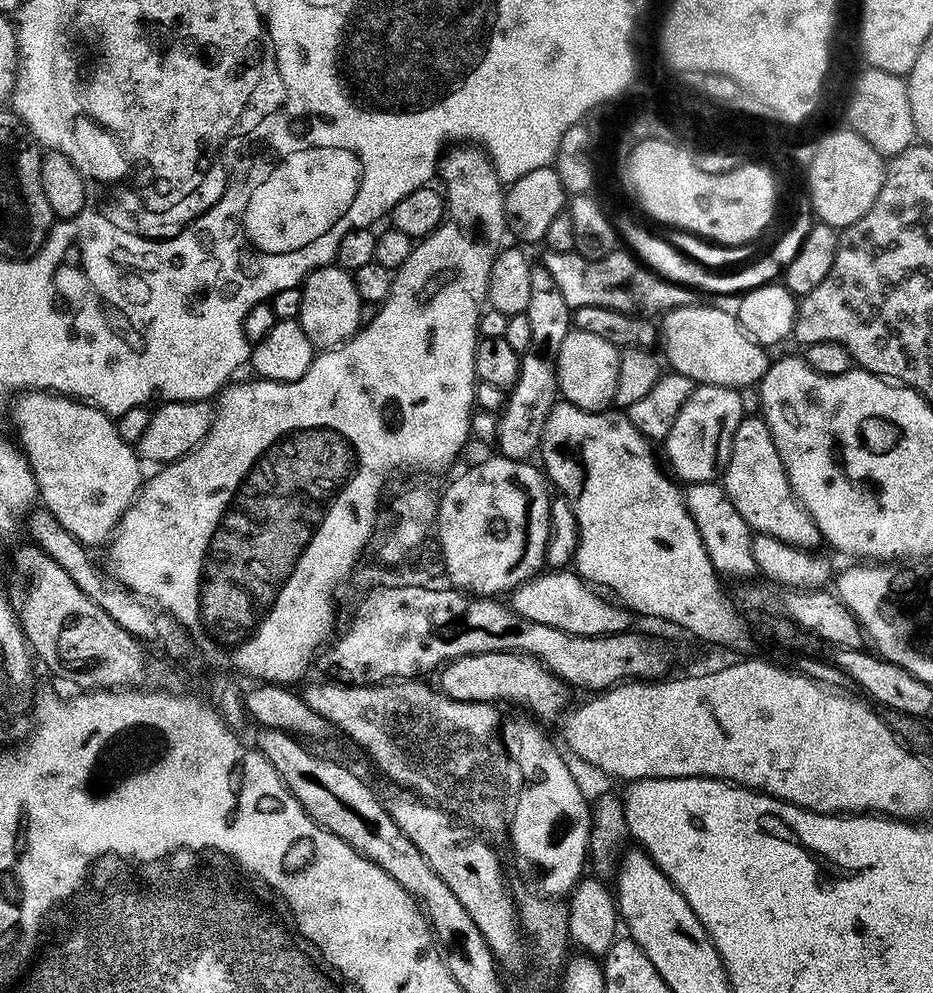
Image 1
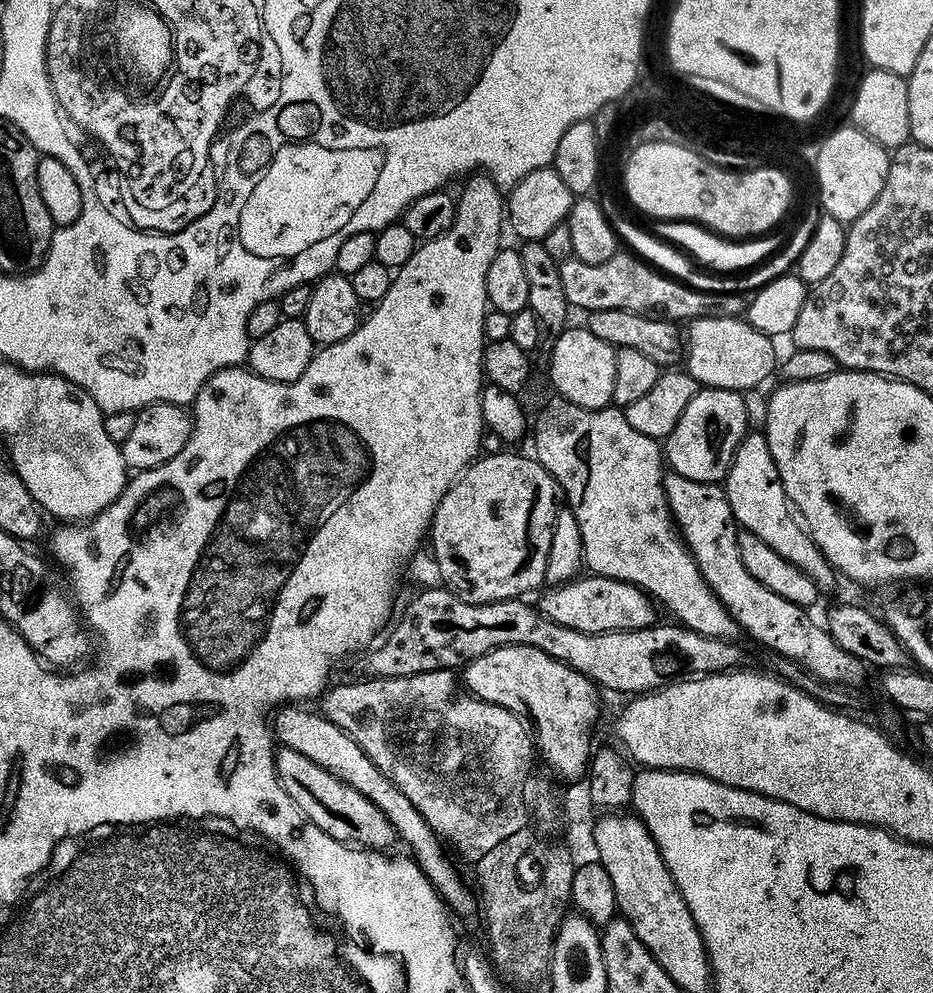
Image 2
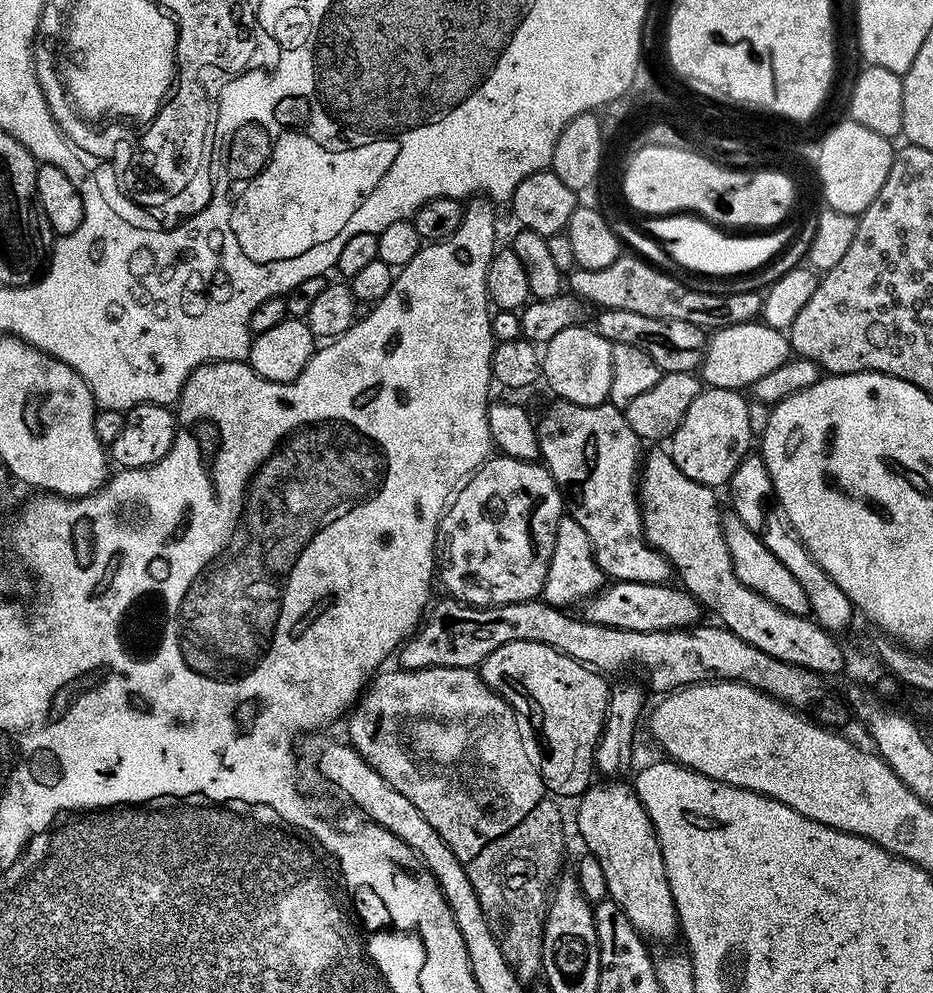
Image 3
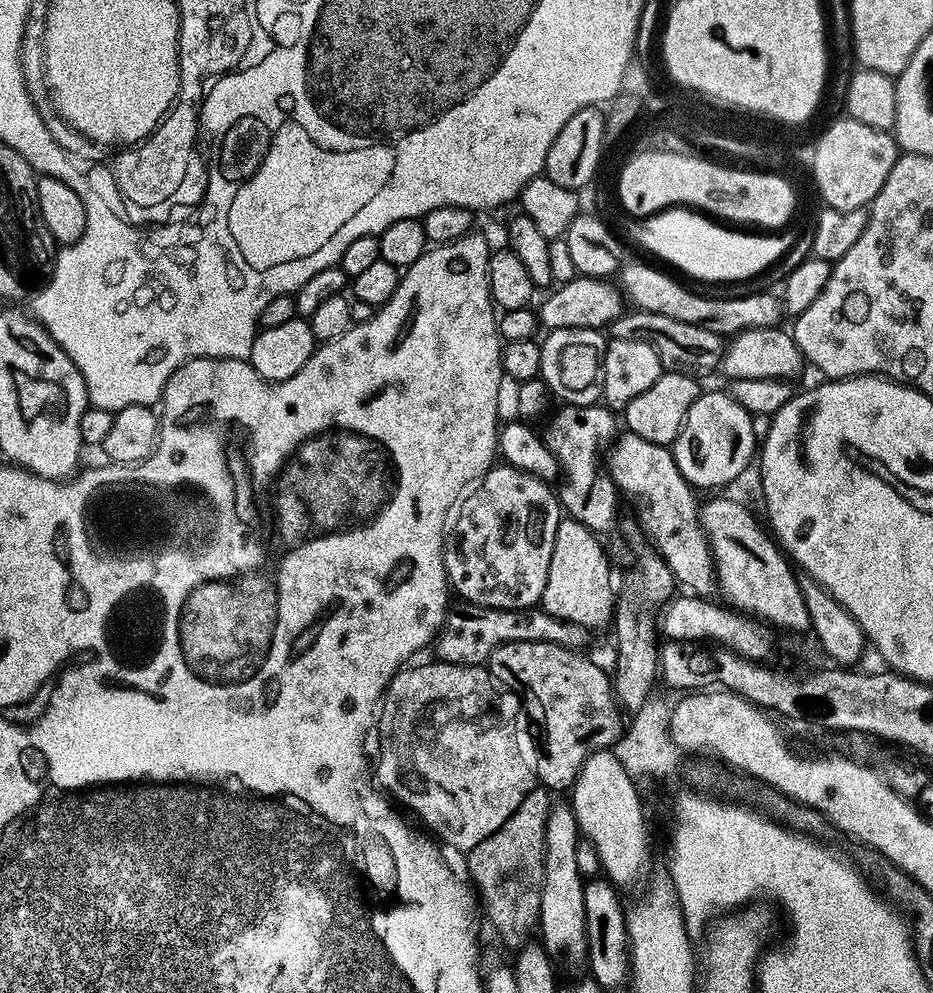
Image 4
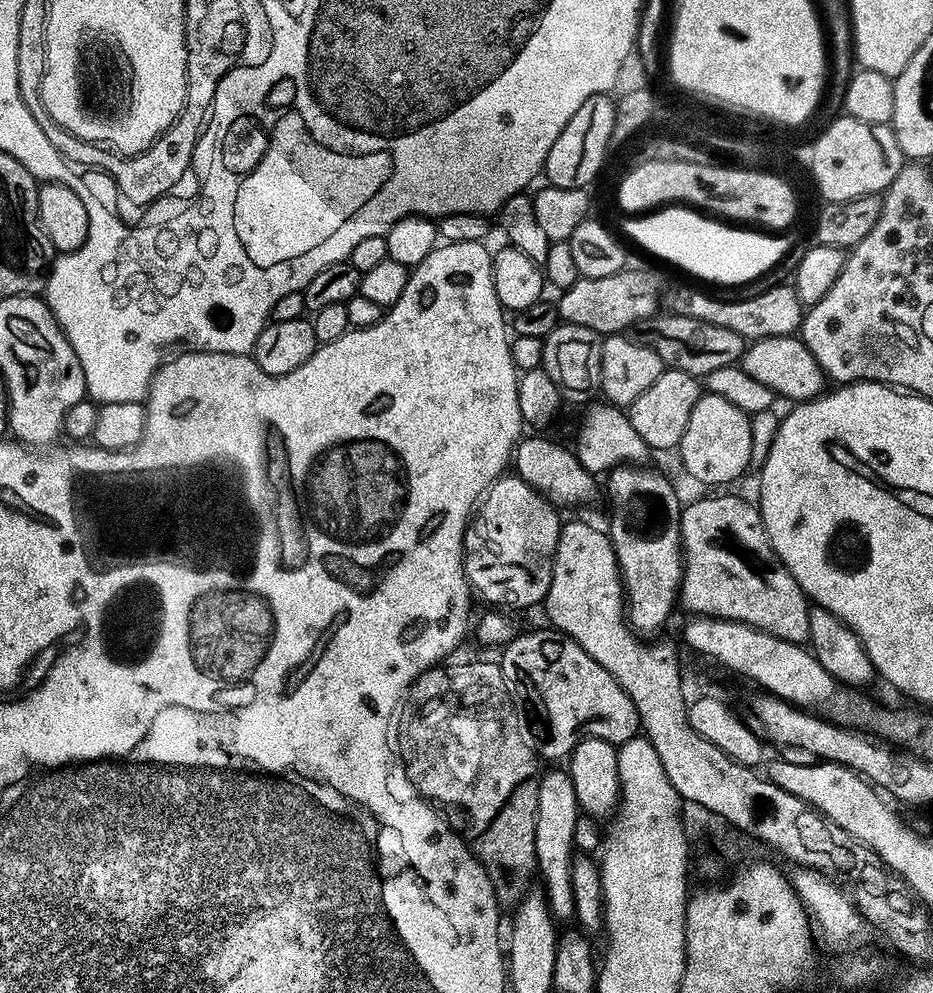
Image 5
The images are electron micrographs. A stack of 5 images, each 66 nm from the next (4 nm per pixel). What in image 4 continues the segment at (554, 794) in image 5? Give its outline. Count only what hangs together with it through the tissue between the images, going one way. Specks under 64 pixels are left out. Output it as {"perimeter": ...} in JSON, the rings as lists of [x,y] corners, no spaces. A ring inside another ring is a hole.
{"perimeter":[[[553,803],[545,828],[544,881],[541,888],[538,940],[553,965],[560,968],[561,966],[576,968],[580,963],[583,965],[588,958],[588,935],[584,913],[586,880],[578,870],[577,839],[578,829],[571,807],[567,803]]]}

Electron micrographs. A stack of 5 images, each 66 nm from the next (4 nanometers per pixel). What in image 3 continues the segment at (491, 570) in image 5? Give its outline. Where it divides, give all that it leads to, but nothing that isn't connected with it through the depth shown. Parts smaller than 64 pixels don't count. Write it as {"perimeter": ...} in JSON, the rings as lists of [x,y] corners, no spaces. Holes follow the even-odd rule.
{"perimeter":[[[503,454],[493,455],[464,481],[440,521],[436,534],[439,583],[441,580],[452,591],[449,592],[451,599],[473,606],[513,604],[537,599],[544,591],[556,527],[565,512],[566,505],[560,488],[543,463],[510,458]]]}

